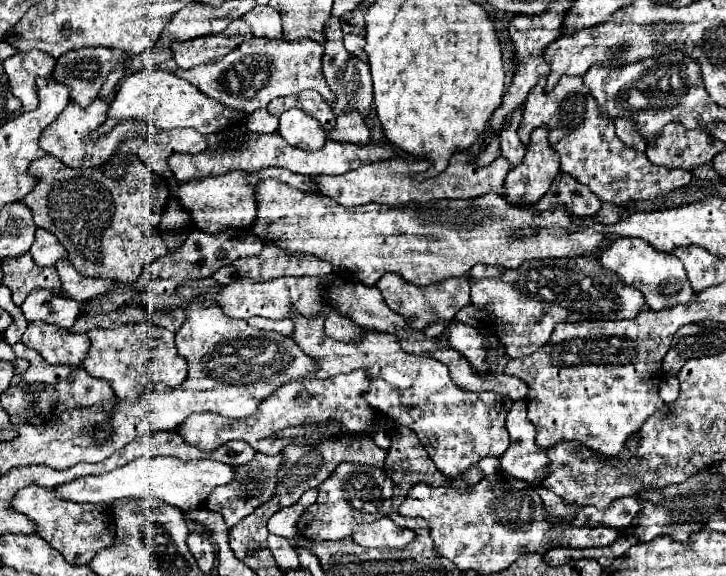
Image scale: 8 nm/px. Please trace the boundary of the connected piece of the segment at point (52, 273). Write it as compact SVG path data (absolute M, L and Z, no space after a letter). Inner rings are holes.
M30 253L2 259L2 269L4 269L4 285L12 291L12 301L16 305L22 305L26 295L36 287L60 295L60 279L56 267L42 269L40 265L34 265Z

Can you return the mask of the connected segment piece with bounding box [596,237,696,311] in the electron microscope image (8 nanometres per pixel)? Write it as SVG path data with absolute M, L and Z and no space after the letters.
M634 237L614 239L608 245L604 245L596 257L600 259L604 269L610 269L612 273L616 273L626 285L636 287L646 297L646 305L654 311L660 311L678 303L690 303L696 297L686 277L682 261L678 261L678 257L672 257L668 253L656 251L642 239L634 239Z

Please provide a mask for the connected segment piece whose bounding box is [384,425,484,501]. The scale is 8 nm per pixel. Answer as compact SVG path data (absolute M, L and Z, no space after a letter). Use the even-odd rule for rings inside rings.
M400 425L394 433L392 433L392 447L388 449L388 457L386 457L386 465L384 465L384 471L386 473L390 473L390 479L394 481L394 501L398 501L398 499L402 499L404 495L406 495L406 491L412 487L412 485L416 485L418 481L426 481L428 485L432 485L432 487L468 487L468 485L474 485L474 483L478 483L484 475L482 475L482 471L474 465L474 467L470 467L466 473L462 473L462 475L458 475L458 477L446 477L446 475L442 475L438 469L436 469L436 465L434 465L434 461L428 457L428 453L426 453L426 449L424 449L424 445L418 441L418 437L416 437L416 433L412 431L412 429L408 429L408 427L404 427L404 425Z

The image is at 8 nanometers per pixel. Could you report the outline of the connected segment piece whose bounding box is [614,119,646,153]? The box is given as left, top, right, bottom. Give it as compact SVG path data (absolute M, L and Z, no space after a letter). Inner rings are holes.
M616 119L614 123L616 123L616 135L618 135L628 147L632 147L632 149L636 149L636 151L640 151L640 153L646 151L646 141L642 139L642 135L638 133L638 129L636 129L636 125L634 125L632 121L628 121L628 119Z

